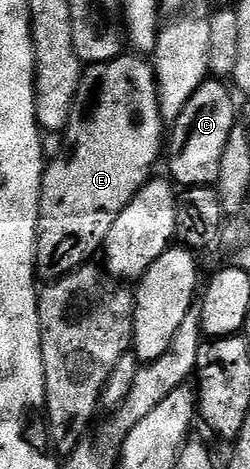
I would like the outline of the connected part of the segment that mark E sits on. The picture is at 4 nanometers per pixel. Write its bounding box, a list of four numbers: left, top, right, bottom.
[36,56,166,280]

